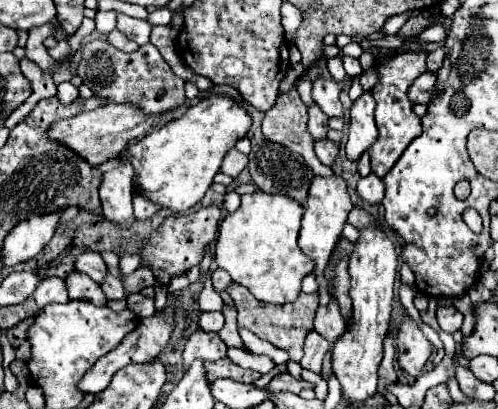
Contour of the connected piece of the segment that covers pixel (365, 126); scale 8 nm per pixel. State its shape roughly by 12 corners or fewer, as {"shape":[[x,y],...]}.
{"shape":[[363,91],[351,107],[349,159],[359,159],[377,139],[375,97]]}

